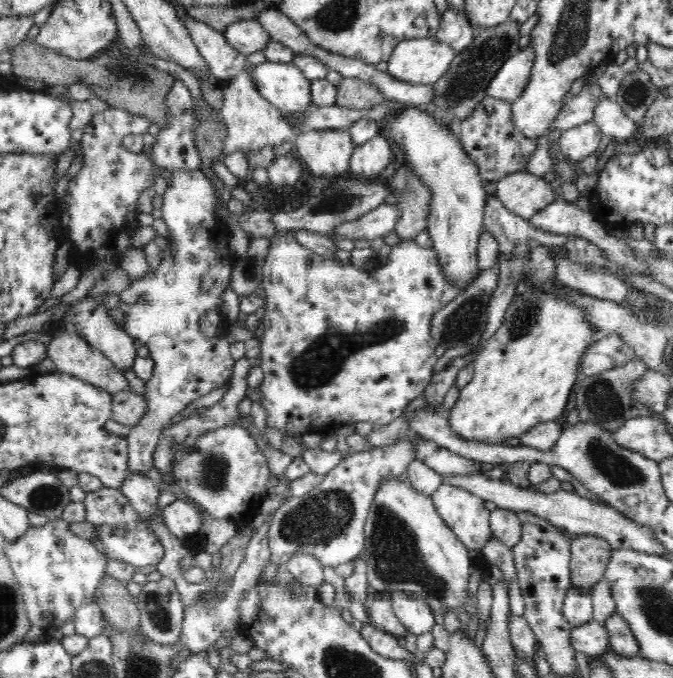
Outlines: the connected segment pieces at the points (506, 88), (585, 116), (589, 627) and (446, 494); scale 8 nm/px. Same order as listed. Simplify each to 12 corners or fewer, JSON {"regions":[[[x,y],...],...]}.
{"regions":[[[530,44],[513,54],[490,82],[487,97],[516,102],[535,56]],[[596,81],[561,108],[552,131],[564,132],[592,122],[606,95]],[[596,621],[572,627],[574,650],[595,657],[610,651]],[[443,482],[437,513],[468,550],[493,532],[485,501]]]}

